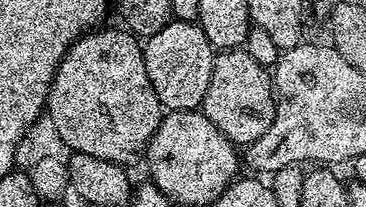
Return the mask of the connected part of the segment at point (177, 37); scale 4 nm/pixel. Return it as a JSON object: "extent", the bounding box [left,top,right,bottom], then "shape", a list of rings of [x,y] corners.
{"extent":[143,21,215,112],"shape":[[[170,21],[159,33],[144,40],[143,50],[147,77],[151,77],[151,85],[155,85],[155,93],[166,112],[195,111],[204,104],[207,85],[211,85],[215,49],[196,22]]]}

